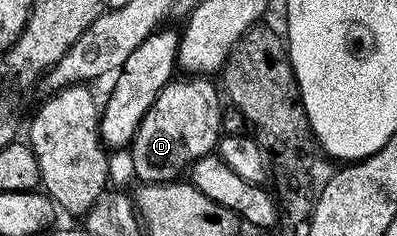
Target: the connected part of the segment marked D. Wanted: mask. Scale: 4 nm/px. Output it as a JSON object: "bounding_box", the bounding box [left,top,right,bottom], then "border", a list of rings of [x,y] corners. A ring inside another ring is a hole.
{"bounding_box":[131,77,223,183],"border":[[[181,77],[170,81],[155,97],[155,105],[147,109],[139,129],[135,133],[131,144],[133,151],[133,171],[138,175],[141,183],[167,183],[178,178],[177,175],[190,167],[196,159],[204,155],[214,154],[215,148],[223,134],[221,128],[221,99],[219,87],[212,83],[209,77]]]}

